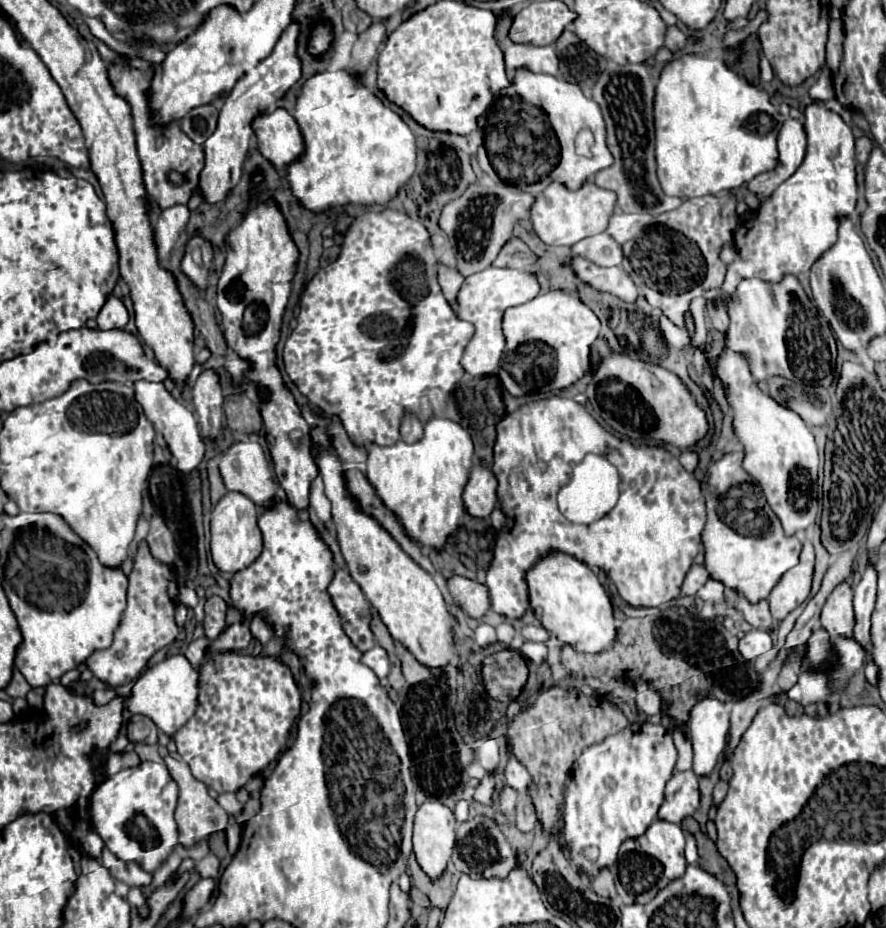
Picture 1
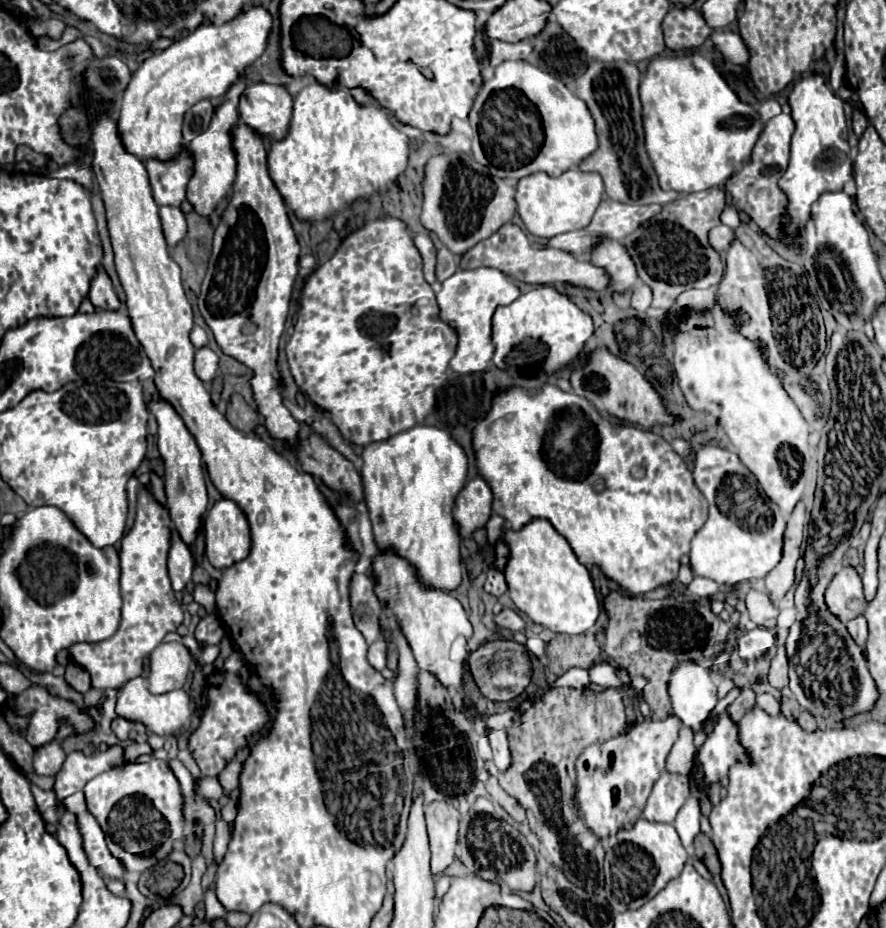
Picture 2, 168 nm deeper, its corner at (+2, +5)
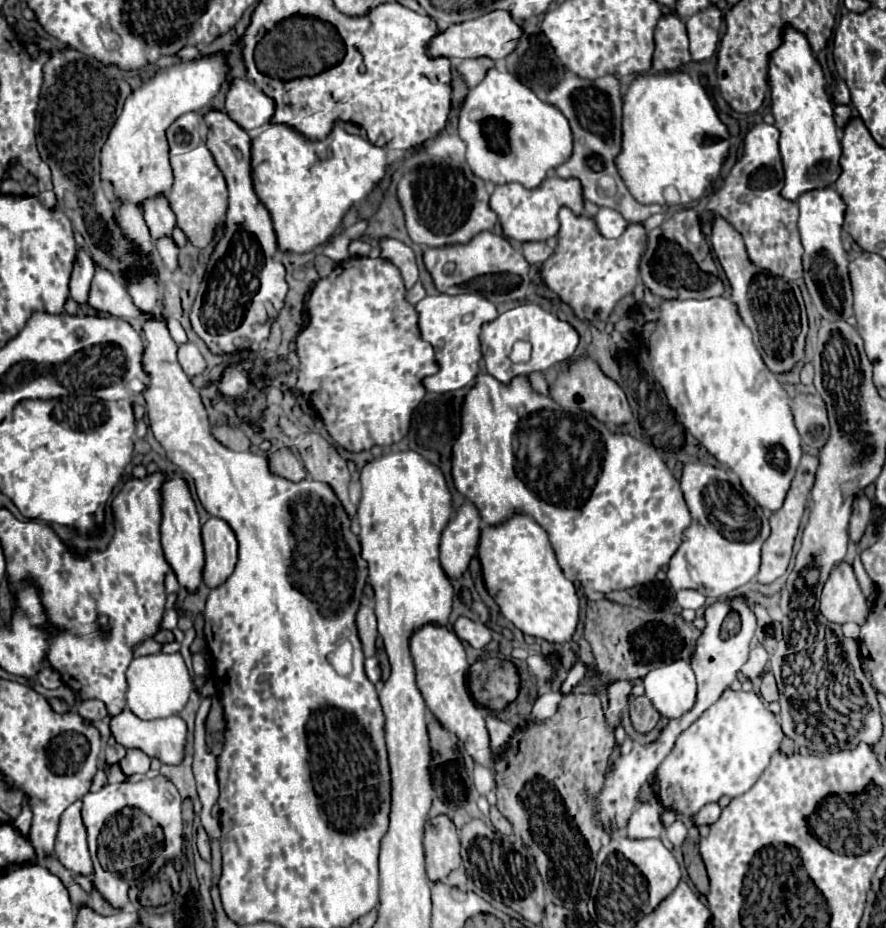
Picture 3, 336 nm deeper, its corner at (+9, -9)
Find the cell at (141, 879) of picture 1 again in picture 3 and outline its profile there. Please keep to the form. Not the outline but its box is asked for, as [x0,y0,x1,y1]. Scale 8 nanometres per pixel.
[55,801,91,877]

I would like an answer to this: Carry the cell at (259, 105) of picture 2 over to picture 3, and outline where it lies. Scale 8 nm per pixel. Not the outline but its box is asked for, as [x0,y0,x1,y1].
[225,79,275,129]

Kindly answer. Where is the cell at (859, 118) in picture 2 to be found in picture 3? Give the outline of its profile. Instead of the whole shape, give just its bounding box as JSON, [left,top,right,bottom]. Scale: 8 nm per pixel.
[835,105,851,131]

